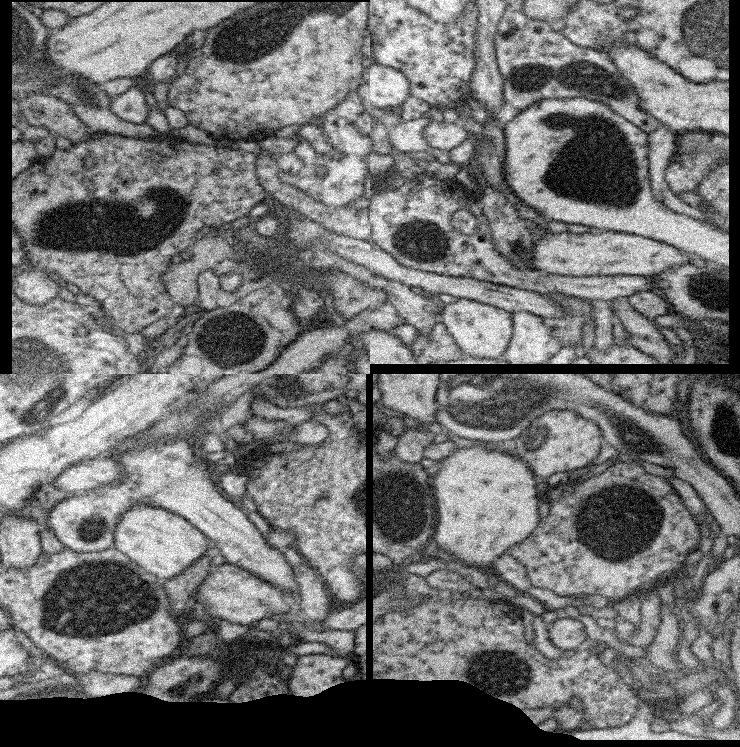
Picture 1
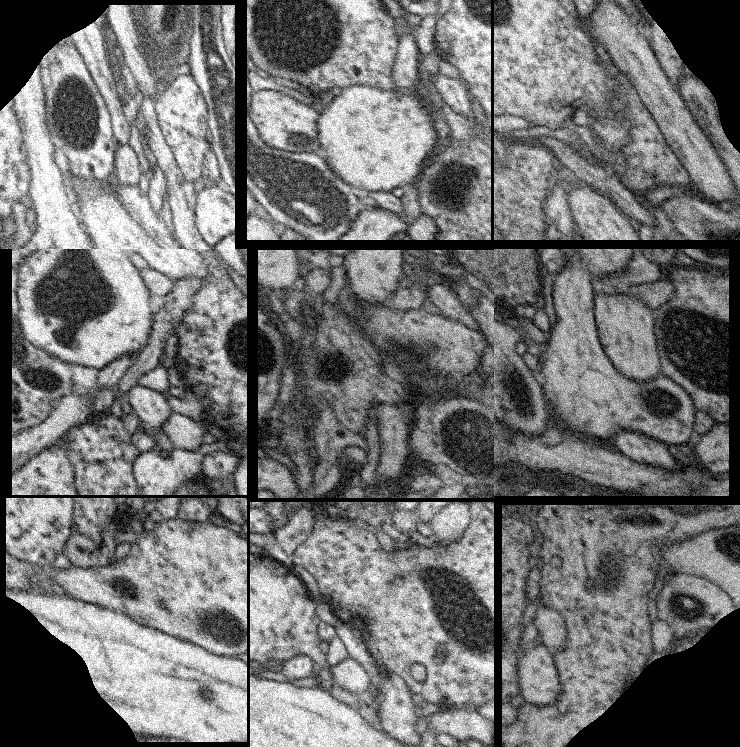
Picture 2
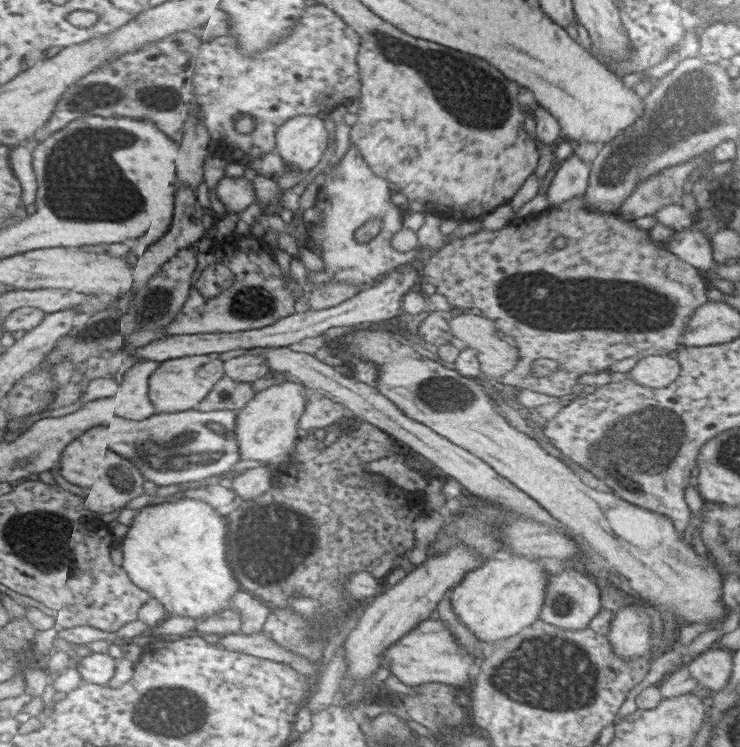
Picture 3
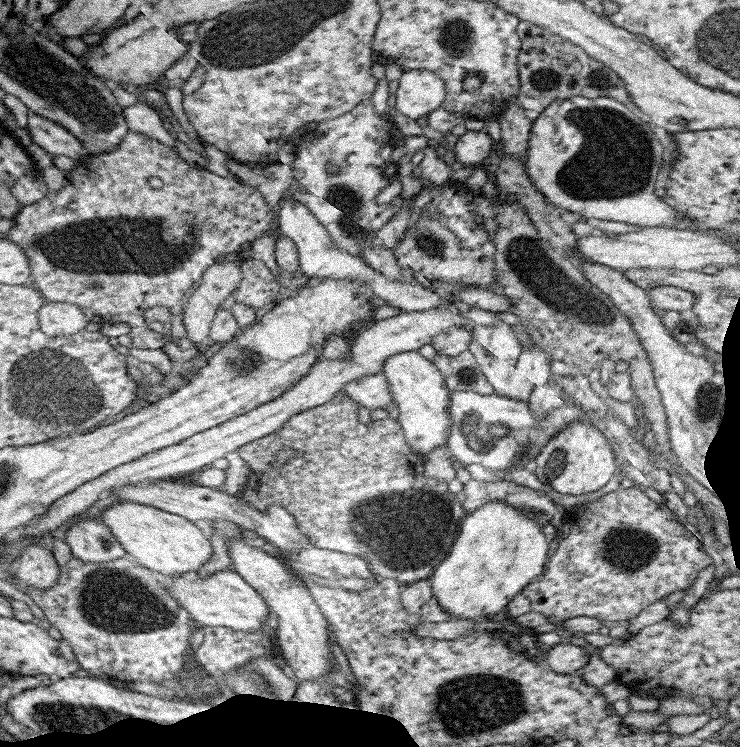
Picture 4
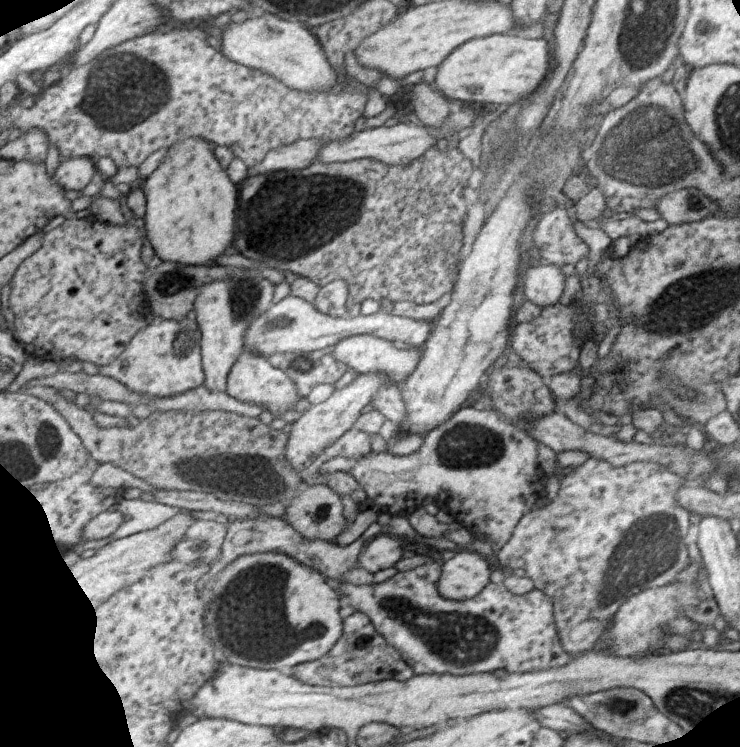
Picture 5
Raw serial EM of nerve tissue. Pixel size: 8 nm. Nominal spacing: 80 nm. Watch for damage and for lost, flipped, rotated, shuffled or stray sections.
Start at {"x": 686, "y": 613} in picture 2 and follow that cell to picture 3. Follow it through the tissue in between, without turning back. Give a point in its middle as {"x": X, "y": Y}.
{"x": 733, "y": 461}

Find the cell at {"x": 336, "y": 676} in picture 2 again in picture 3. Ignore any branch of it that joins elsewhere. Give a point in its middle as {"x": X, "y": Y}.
{"x": 570, "y": 178}

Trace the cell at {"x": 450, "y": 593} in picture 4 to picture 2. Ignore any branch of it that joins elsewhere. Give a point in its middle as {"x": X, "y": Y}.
{"x": 373, "y": 137}

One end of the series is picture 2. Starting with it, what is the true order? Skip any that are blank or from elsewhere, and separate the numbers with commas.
2, 1, 3, 4, 5

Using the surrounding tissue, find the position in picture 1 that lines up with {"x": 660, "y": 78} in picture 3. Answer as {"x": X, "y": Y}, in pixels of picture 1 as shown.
{"x": 39, "y": 17}

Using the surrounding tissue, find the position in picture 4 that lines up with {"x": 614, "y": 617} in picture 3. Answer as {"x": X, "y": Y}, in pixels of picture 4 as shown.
{"x": 51, "y": 542}

